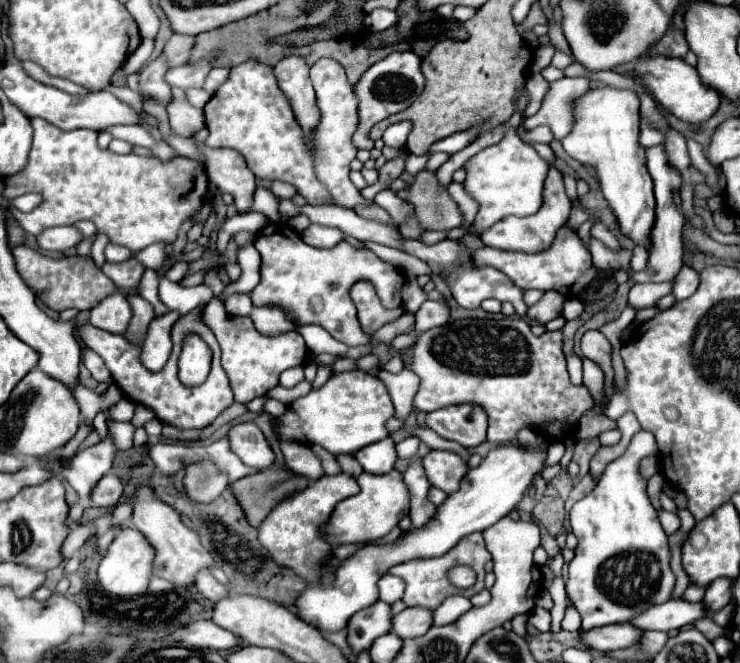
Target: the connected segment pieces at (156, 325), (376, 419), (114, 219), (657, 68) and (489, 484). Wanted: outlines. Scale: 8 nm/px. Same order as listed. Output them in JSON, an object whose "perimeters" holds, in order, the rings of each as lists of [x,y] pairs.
{"perimeters":[[[[169,311],[151,321],[145,343],[143,343],[143,353],[141,353],[141,363],[147,369],[159,371],[165,365],[165,361],[171,353],[169,331],[177,319],[179,319],[179,311]]],[[[359,369],[333,375],[321,389],[293,401],[279,417],[279,433],[283,441],[299,441],[305,445],[321,445],[333,455],[355,453],[361,445],[371,445],[389,437],[387,421],[395,417],[389,391],[379,377]]],[[[33,119],[31,125],[33,125],[33,145],[31,145],[27,165],[19,173],[3,179],[5,199],[15,199],[23,193],[39,193],[43,197],[43,201],[31,213],[21,213],[15,207],[7,207],[7,211],[15,217],[19,225],[23,225],[27,233],[41,235],[45,229],[51,229],[57,225],[71,225],[75,221],[87,219],[87,221],[93,221],[99,233],[105,233],[111,243],[123,245],[135,253],[151,243],[175,243],[179,229],[185,221],[195,221],[203,225],[203,221],[197,221],[197,213],[207,195],[209,179],[203,171],[203,165],[197,159],[173,155],[171,159],[163,161],[159,157],[139,157],[135,153],[117,155],[109,149],[99,149],[95,141],[97,131],[93,129],[61,131],[49,125],[45,119]]],[[[647,57],[647,59],[635,59],[633,63],[617,67],[617,71],[635,71],[643,77],[647,87],[653,91],[657,103],[675,115],[677,119],[685,123],[701,123],[709,119],[721,105],[721,95],[717,89],[711,89],[709,85],[703,85],[697,69],[687,65],[683,59],[673,59],[673,57]]],[[[503,445],[493,449],[479,467],[469,469],[461,479],[455,493],[449,493],[445,503],[437,507],[433,519],[419,529],[411,529],[385,545],[363,545],[351,557],[341,561],[335,571],[335,579],[329,585],[307,585],[295,599],[297,617],[307,625],[323,631],[337,633],[347,627],[347,621],[357,611],[371,607],[379,599],[377,581],[387,575],[387,571],[399,563],[411,559],[429,559],[447,553],[457,541],[469,533],[483,531],[495,525],[521,501],[525,489],[531,485],[533,477],[541,471],[545,453],[525,451],[519,445]]]]}

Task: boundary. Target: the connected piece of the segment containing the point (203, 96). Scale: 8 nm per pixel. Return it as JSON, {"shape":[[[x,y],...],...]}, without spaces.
{"shape":[[[189,89],[187,97],[189,97],[191,105],[193,105],[193,107],[197,107],[197,109],[203,109],[203,107],[205,107],[205,103],[211,99],[211,95],[209,95],[205,89]]]}

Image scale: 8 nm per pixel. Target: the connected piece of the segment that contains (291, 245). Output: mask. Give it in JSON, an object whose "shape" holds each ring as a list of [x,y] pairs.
{"shape":[[[269,223],[255,239],[255,249],[263,257],[263,285],[250,293],[253,305],[283,305],[297,315],[299,325],[321,325],[338,341],[349,346],[371,343],[371,335],[362,330],[355,304],[349,297],[349,287],[365,279],[377,285],[377,295],[385,309],[399,309],[402,305],[401,289],[405,274],[395,265],[381,261],[369,249],[355,249],[347,241],[331,249],[317,249],[307,245],[299,233],[287,223]]]}

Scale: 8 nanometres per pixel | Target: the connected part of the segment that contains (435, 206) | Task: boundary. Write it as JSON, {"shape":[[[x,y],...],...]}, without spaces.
{"shape":[[[421,171],[409,191],[399,195],[415,205],[419,223],[429,231],[449,231],[461,225],[461,213],[449,199],[447,191],[437,187],[437,179],[429,171]]]}

